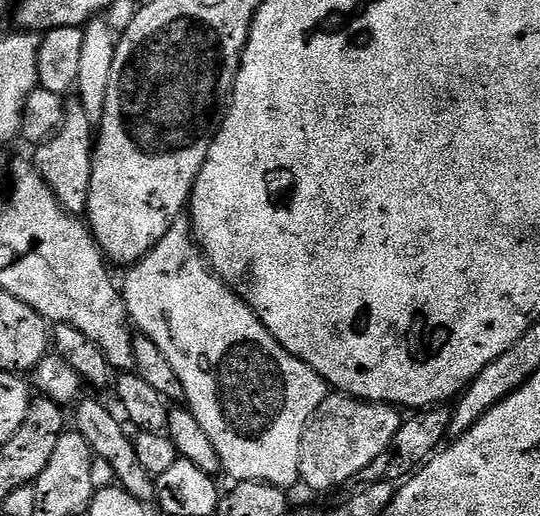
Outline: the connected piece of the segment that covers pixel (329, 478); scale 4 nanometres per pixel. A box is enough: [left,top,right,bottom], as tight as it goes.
[298,392,403,489]

